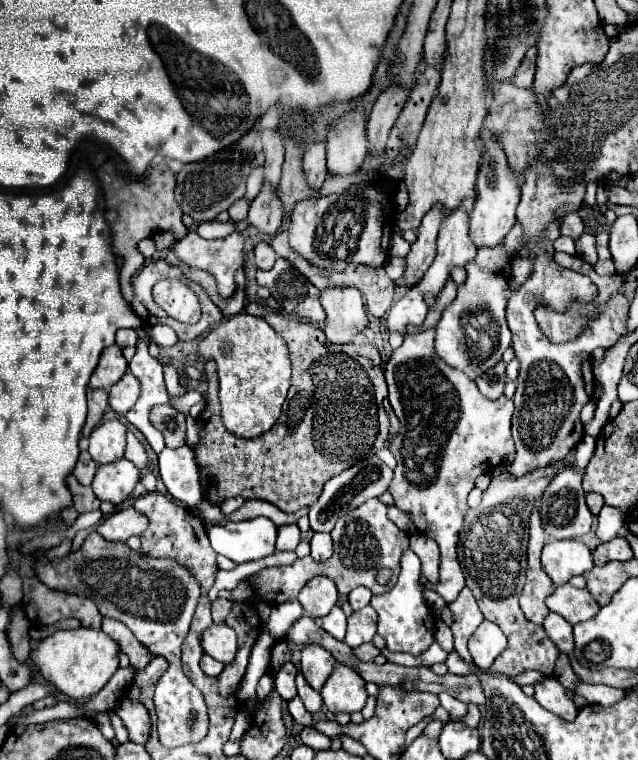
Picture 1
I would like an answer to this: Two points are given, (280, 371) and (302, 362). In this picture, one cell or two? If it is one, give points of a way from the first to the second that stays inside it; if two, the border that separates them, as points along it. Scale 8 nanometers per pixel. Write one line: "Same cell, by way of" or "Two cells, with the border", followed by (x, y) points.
Two cells, with the border (273, 425), (281, 416), (282, 406), (291, 386), (292, 365), (287, 344), (281, 339), (279, 334), (276, 334), (271, 324), (267, 323), (265, 319)

